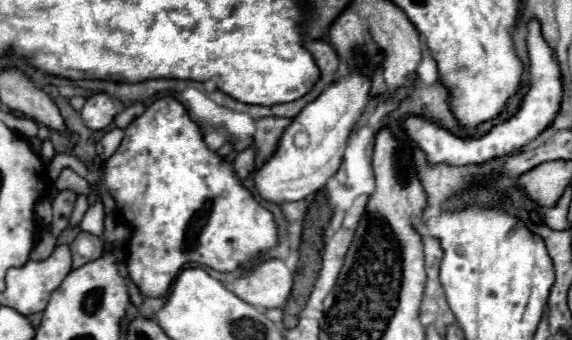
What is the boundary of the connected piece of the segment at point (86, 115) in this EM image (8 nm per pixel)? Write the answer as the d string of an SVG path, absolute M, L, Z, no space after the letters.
M96 93L86 99L80 115L82 115L88 129L100 131L114 121L114 117L118 115L118 105L110 95Z

